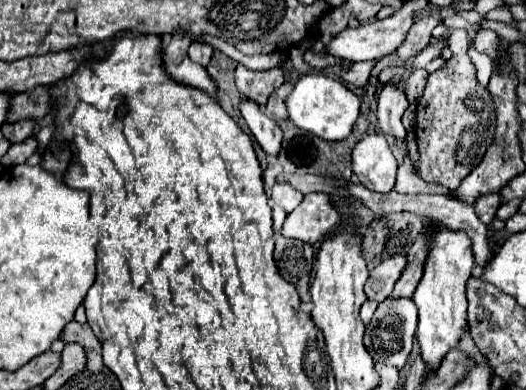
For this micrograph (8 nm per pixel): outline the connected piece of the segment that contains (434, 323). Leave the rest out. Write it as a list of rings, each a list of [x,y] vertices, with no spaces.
[[[429,223],[427,231],[433,231],[431,251],[429,251],[429,257],[427,257],[427,263],[425,263],[423,279],[419,281],[419,285],[415,289],[413,301],[415,301],[417,309],[419,309],[417,341],[419,341],[419,347],[421,347],[421,357],[425,361],[425,369],[433,373],[433,371],[439,369],[439,363],[443,361],[443,357],[451,349],[457,349],[459,341],[463,339],[463,335],[467,331],[467,281],[471,277],[475,259],[473,259],[473,253],[471,253],[471,241],[469,241],[469,237],[465,233],[451,231],[451,229],[443,227],[443,225],[435,225],[435,223]]]

